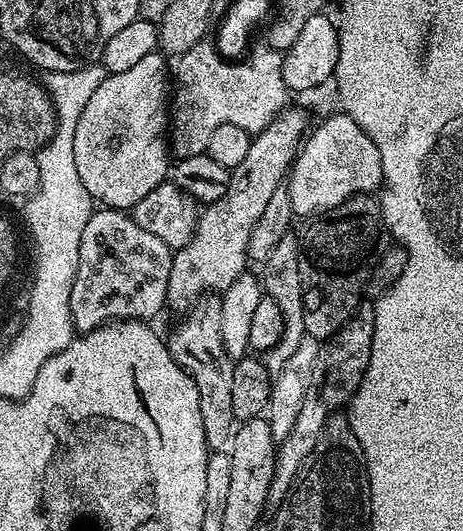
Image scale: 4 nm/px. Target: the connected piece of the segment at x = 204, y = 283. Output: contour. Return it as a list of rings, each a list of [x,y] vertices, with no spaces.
[[[286,106],[263,131],[250,139],[243,162],[239,162],[239,166],[229,173],[227,194],[200,209],[197,225],[187,246],[173,252],[165,299],[170,309],[188,310],[206,294],[223,293],[231,282],[235,282],[235,278],[246,275],[247,242],[251,242],[251,230],[255,230],[255,222],[259,222],[271,194],[275,194],[275,190],[282,187],[289,176],[310,128],[309,116],[303,109]]]

